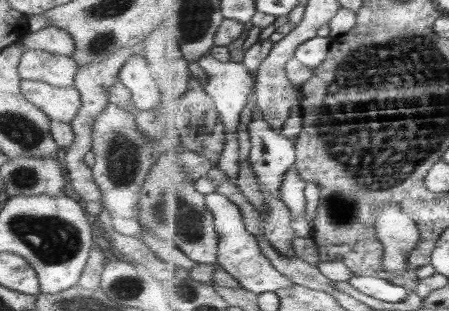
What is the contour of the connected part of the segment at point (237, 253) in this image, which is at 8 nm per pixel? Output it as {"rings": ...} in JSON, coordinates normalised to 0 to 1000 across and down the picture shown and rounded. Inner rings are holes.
{"rings":[[[499,624],[461,630],[463,669],[479,682],[481,733],[490,749],[488,852],[517,881],[535,920],[581,949],[586,939],[617,939],[659,913],[650,891],[615,865],[615,855],[588,820],[572,759],[550,736],[550,714],[532,656],[521,653]]]}

